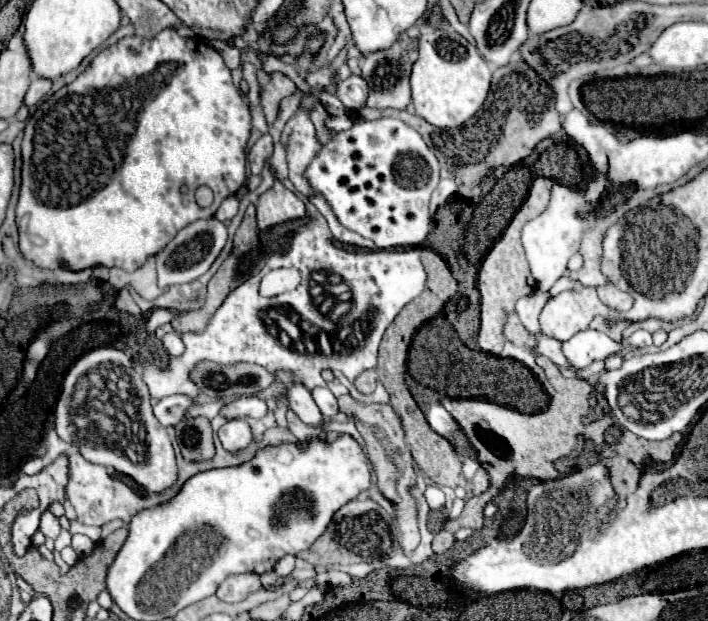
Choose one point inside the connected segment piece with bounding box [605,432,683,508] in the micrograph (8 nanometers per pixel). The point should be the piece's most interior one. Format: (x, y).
(626, 468)

